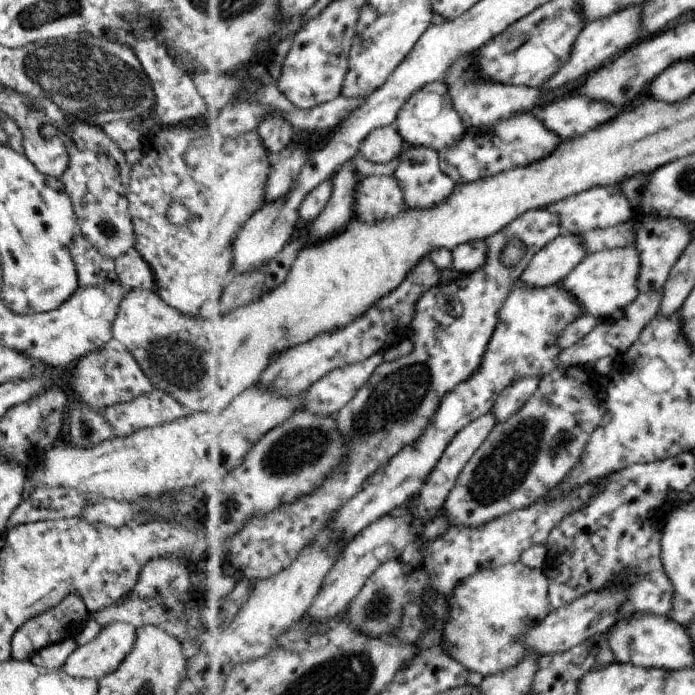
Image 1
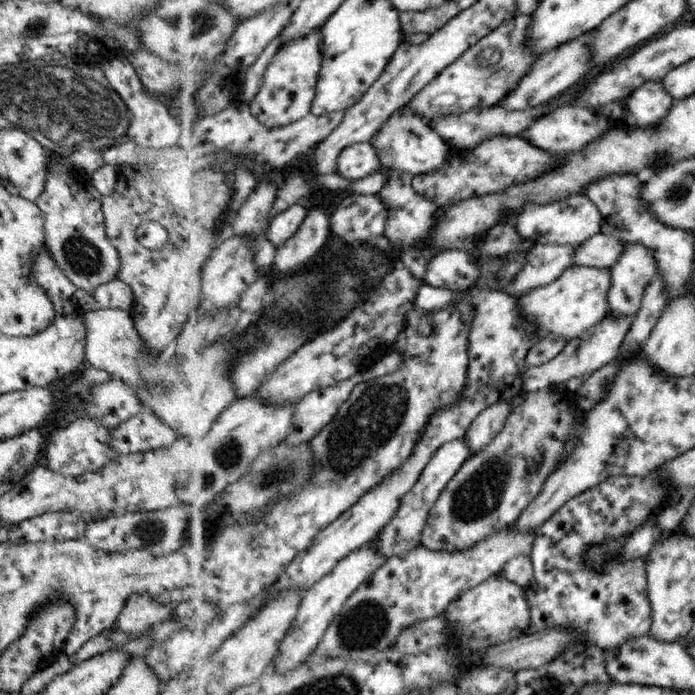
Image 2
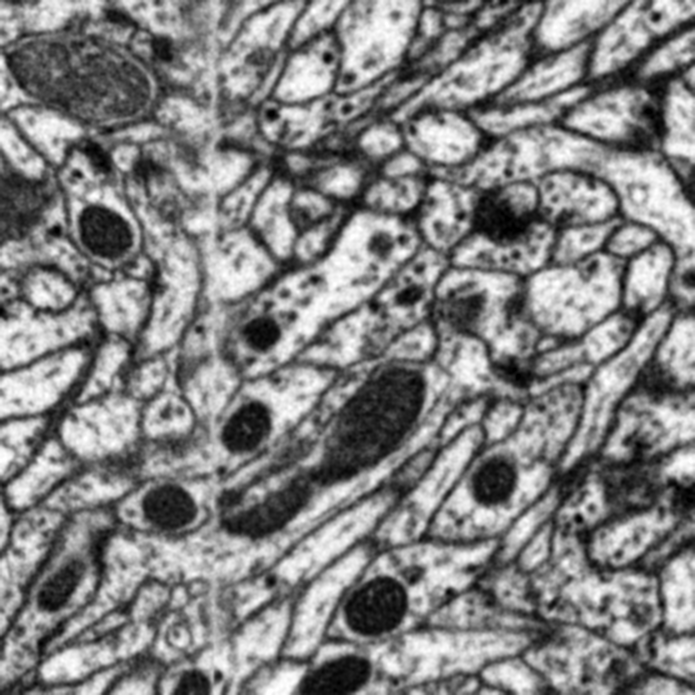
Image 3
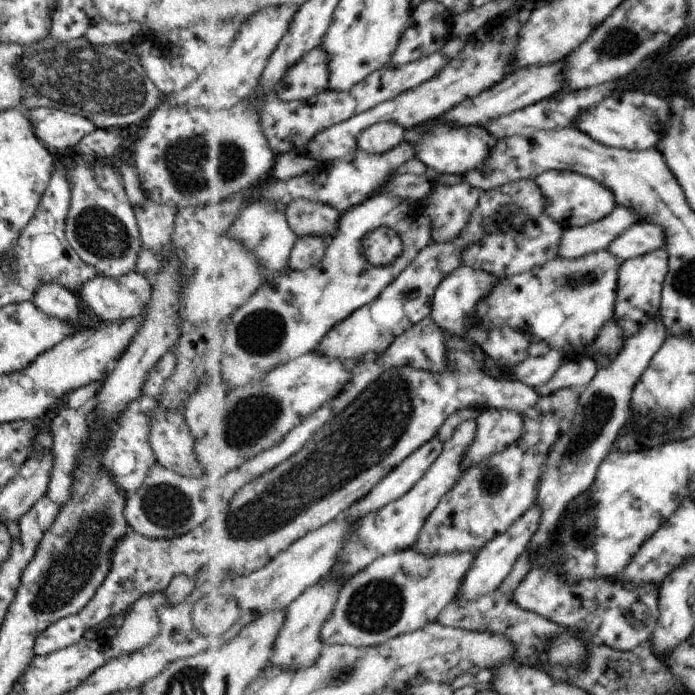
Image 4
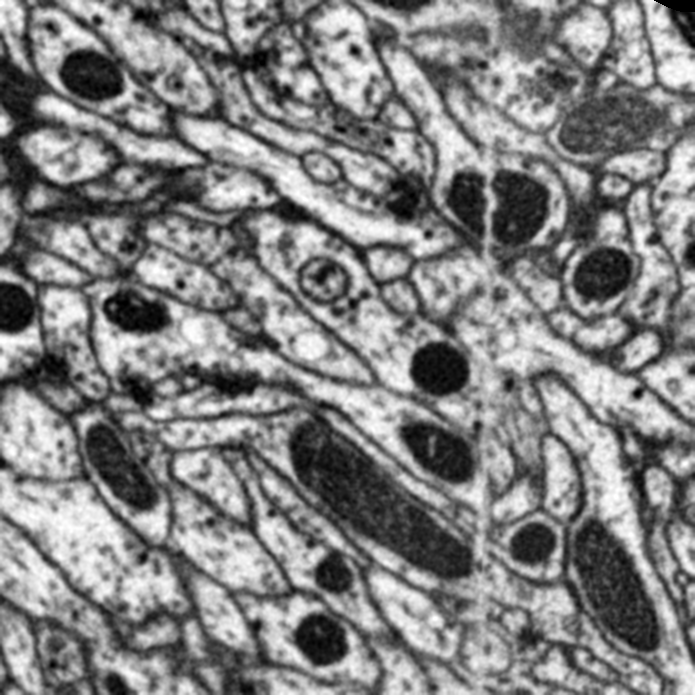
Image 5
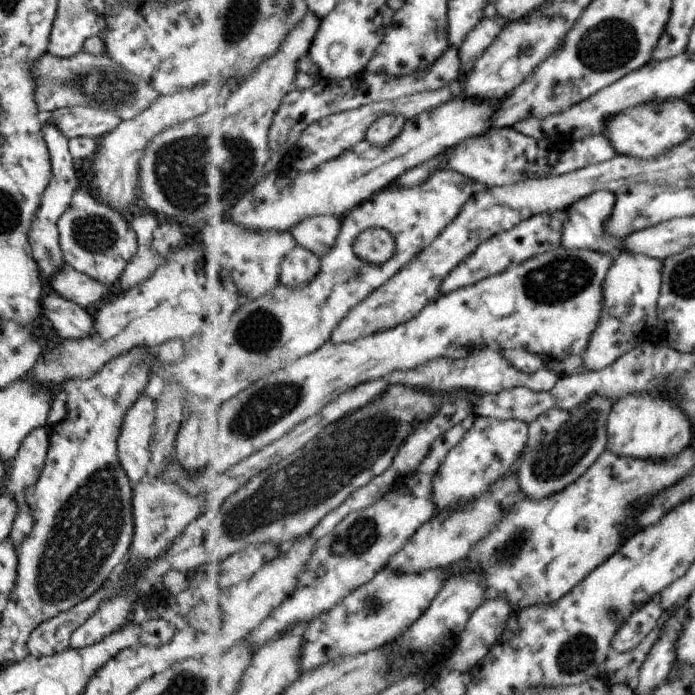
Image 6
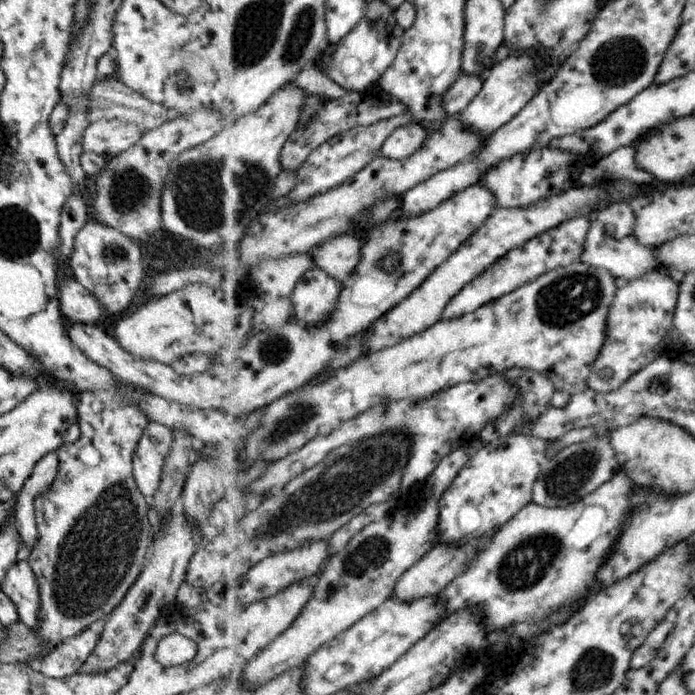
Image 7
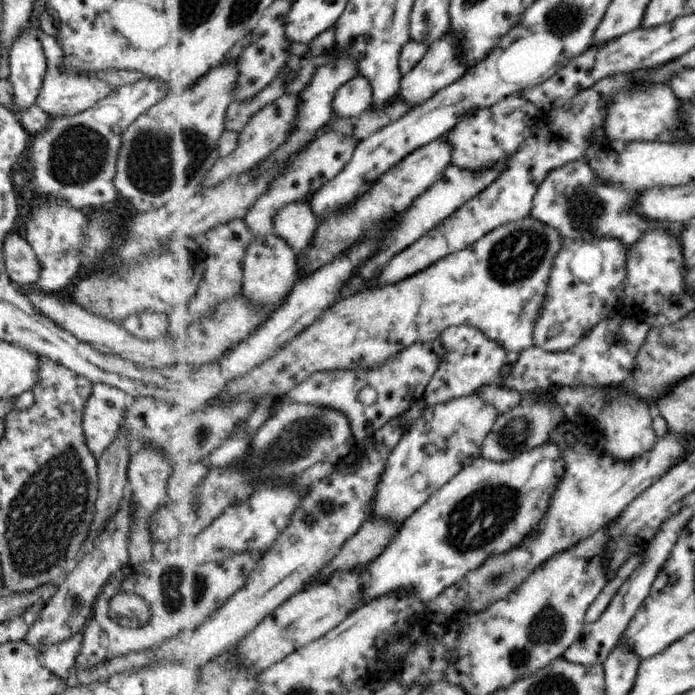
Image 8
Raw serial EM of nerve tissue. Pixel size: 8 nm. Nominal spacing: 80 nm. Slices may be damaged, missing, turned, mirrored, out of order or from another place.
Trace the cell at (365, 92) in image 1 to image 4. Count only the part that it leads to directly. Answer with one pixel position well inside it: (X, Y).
(368, 27)

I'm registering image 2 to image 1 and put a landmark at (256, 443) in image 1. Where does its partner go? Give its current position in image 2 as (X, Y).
(237, 465)

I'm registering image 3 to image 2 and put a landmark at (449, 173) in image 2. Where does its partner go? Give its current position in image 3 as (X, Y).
(474, 156)

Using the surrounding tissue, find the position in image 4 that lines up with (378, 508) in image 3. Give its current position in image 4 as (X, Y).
(378, 508)

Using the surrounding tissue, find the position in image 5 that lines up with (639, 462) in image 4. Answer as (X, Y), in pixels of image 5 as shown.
(57, 492)

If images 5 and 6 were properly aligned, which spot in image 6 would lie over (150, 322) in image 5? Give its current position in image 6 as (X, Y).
(550, 290)

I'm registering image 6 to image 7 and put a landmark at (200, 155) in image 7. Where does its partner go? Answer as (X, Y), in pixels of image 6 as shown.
(185, 136)

